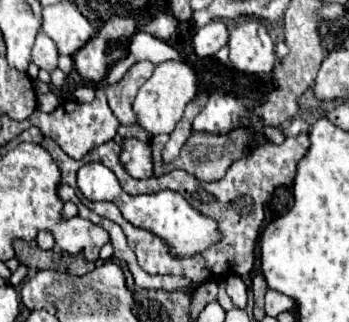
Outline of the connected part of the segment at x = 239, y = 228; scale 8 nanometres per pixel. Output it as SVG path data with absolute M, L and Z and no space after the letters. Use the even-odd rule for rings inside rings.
M300 133L300 135L296 135L296 137L288 137L282 145L262 143L262 145L256 147L250 155L246 155L246 157L238 159L236 163L232 163L232 167L228 169L228 173L226 173L220 181L212 181L212 183L202 183L202 181L198 181L196 177L192 177L190 173L180 171L180 169L176 169L176 171L172 171L172 173L168 173L168 175L150 177L150 179L144 179L144 181L134 179L134 177L128 175L128 171L124 171L124 165L120 163L120 145L114 143L114 141L108 141L108 143L100 145L100 147L96 147L94 151L90 151L90 153L82 159L84 163L98 161L98 163L106 165L110 171L114 171L116 177L118 177L118 181L120 181L120 185L122 185L122 189L124 189L126 193L130 193L130 195L140 195L140 193L146 193L146 191L172 189L172 191L182 193L182 197L186 197L186 201L188 201L196 211L204 213L206 217L212 217L212 219L220 225L220 235L222 235L222 237L220 237L220 241L218 241L216 245L212 245L212 249L206 249L204 253L196 253L196 257L172 257L172 253L168 253L168 245L166 245L158 235L154 235L154 233L150 233L150 231L146 231L146 229L134 227L132 223L128 223L126 219L122 219L120 211L118 211L112 203L104 203L104 207L102 207L102 203L90 203L88 199L84 199L78 187L76 187L76 171L78 171L84 163L82 163L82 161L70 159L52 139L42 141L40 145L42 145L42 147L52 155L52 159L56 161L56 165L58 165L58 169L60 169L60 183L66 183L66 185L74 187L80 201L86 203L86 207L94 207L94 211L96 211L96 207L98 207L98 213L100 213L100 215L102 215L100 209L106 209L104 217L112 219L114 223L118 223L118 225L124 229L124 235L126 235L126 239L128 239L128 245L130 245L132 251L136 253L138 263L140 263L140 267L142 267L146 273L150 273L150 275L154 275L154 273L160 273L160 275L164 275L164 273L176 273L176 275L188 277L188 279L194 283L194 287L198 287L200 283L206 283L206 281L216 281L216 283L220 283L220 281L224 281L224 279L228 279L228 277L232 277L232 275L240 275L240 277L242 277L242 275L246 275L246 273L252 269L252 265L254 265L254 247L256 247L256 239L258 239L258 233L260 233L260 227L262 227L262 221L264 221L264 205L266 205L266 201L272 197L272 193L274 193L274 189L276 189L278 185L290 183L288 179L296 175L296 165L298 165L298 161L306 155L308 145L310 145L310 139L308 139L308 133Z

